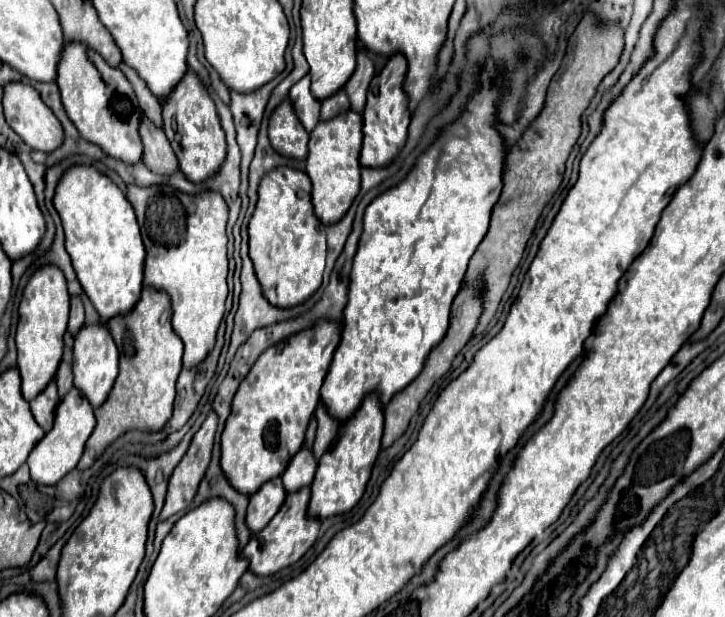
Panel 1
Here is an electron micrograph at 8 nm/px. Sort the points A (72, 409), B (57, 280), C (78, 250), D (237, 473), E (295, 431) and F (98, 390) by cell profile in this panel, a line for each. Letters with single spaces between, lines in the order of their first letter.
A
B
C
D E
F

